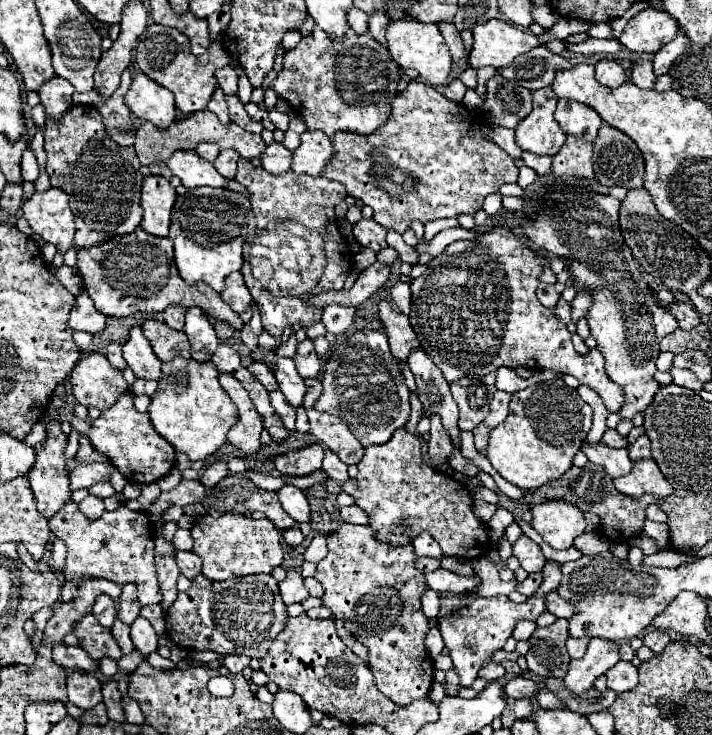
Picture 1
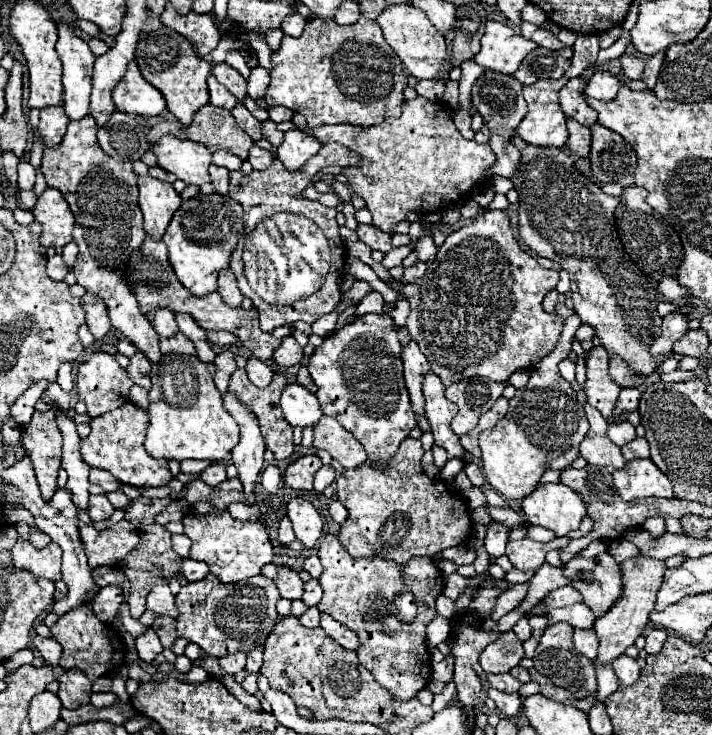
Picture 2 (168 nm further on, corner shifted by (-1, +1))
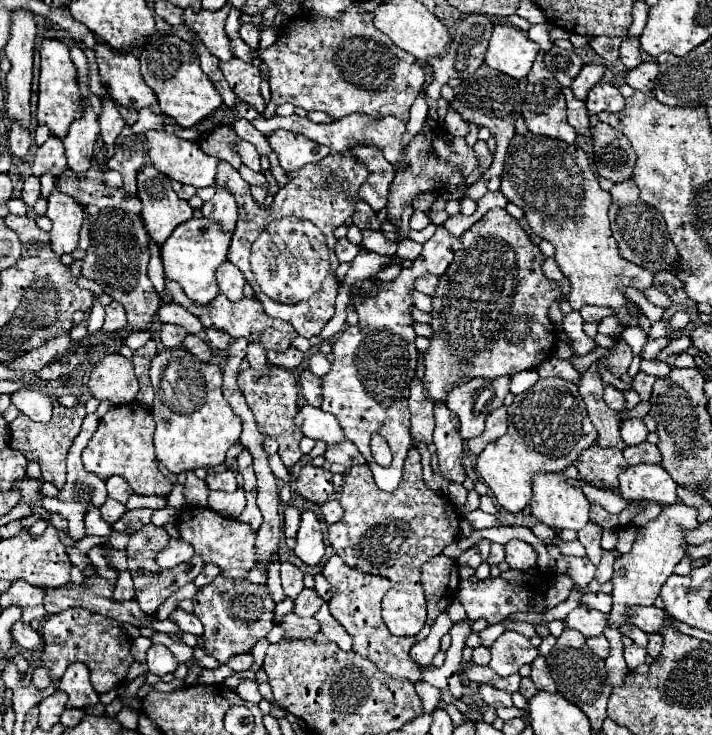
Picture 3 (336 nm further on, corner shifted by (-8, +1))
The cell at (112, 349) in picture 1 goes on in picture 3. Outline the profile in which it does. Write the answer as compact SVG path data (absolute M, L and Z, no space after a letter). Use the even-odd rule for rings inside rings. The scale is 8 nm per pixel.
M133 331L133 333L129 333L129 335L127 335L125 345L129 345L129 347L135 351L135 349L143 347L151 337L153 337L153 335L151 335L151 331Z

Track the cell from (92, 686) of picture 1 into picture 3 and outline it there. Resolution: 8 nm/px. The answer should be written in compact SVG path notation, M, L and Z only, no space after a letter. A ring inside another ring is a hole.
M71 663L65 675L59 679L59 689L69 695L67 709L83 709L99 703L99 695L91 687L89 669L85 663Z

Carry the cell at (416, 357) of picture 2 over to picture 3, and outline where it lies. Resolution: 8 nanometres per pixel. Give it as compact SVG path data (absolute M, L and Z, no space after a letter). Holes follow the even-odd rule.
M415 379L411 383L411 395L409 395L409 411L411 411L411 439L417 447L419 443L429 445L431 435L435 429L433 421L433 403L423 393L423 381Z

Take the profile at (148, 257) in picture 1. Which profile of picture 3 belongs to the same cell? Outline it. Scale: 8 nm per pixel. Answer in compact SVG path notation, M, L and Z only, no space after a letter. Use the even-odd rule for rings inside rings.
M167 281L167 293L173 297L173 303L185 307L187 311L191 311L205 329L213 327L213 329L219 329L219 331L225 331L229 333L233 339L247 339L247 341L261 341L261 345L265 349L275 349L275 351L285 351L291 347L291 341L297 337L297 331L293 329L293 325L289 325L287 321L281 321L281 319L273 319L269 317L265 311L263 311L263 305L253 297L253 299L247 299L247 297L241 297L239 301L229 301L223 293L219 293L215 299L209 303L209 305L197 305L193 301L189 301L185 297L185 293L181 293L181 287L175 283L175 281Z

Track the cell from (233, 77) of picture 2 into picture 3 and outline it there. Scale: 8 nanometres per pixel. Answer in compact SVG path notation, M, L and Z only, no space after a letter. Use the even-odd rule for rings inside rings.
M231 59L221 63L221 71L229 83L229 87L233 89L233 93L245 101L247 105L251 105L257 113L265 111L265 99L261 97L259 91L259 83L261 83L261 73L257 67L253 67L251 63L245 63L241 59Z

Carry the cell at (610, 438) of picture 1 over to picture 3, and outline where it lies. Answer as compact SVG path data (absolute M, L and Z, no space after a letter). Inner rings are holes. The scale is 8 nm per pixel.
M625 419L621 425L621 437L625 445L639 445L647 439L649 431L643 423L643 419Z

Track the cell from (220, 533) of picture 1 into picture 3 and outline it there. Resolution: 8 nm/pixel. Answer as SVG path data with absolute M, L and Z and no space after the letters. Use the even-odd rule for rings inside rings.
M185 505L177 515L177 529L181 539L193 545L195 555L199 555L203 561L217 563L221 567L221 575L229 579L245 579L255 567L255 533L249 529L249 525L239 523L237 519L223 517L207 507Z

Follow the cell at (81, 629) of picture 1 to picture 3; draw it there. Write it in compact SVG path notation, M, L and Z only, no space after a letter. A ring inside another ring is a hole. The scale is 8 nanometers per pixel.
M71 607L67 611L49 615L47 621L43 623L41 637L43 637L41 663L57 679L61 677L61 673L65 673L65 669L71 663L81 661L89 667L91 683L97 693L107 693L111 689L117 689L121 683L125 683L129 667L133 663L131 637L121 631L117 621L91 613L89 609L83 607Z

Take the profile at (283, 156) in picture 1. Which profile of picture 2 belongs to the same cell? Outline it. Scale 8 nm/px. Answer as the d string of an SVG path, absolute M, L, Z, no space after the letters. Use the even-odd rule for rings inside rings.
M256 145L250 149L250 155L248 155L248 161L252 163L254 169L268 169L274 159L276 159L276 157L272 155L272 151L260 149L260 147L256 147Z

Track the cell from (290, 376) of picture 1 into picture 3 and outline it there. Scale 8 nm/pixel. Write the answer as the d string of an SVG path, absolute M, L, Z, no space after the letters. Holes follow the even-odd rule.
M299 407L295 423L301 429L301 433L309 439L323 441L327 445L337 445L345 441L343 429L337 423L337 419L331 413L323 413L319 407Z

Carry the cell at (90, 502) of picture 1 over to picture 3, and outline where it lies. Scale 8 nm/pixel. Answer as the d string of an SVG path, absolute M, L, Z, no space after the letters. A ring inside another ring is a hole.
M107 499L107 503L101 507L101 517L109 523L109 525L113 525L123 513L127 511L127 507L123 505L123 503L119 503L119 501L115 501L115 499Z

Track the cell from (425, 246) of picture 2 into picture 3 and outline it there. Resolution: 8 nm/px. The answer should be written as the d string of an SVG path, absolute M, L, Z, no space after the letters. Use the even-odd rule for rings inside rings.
M443 225L437 227L435 235L423 245L421 255L413 261L411 267L401 269L399 277L391 283L375 283L377 293L365 295L359 287L355 289L357 299L365 297L361 303L355 301L355 311L359 315L359 323L347 327L339 339L333 343L333 365L331 371L321 379L323 381L323 403L321 409L333 413L339 425L345 431L345 437L363 453L367 465L375 477L375 483L383 491L397 489L401 481L403 461L407 451L411 449L409 441L409 383L415 377L417 367L417 349L415 349L415 321L411 317L413 309L413 289L415 279L421 275L443 275L449 263L455 257L455 251L461 249L461 241L453 237ZM373 433L381 433L393 453L393 461L389 467L381 467L375 463L369 451L369 437Z

